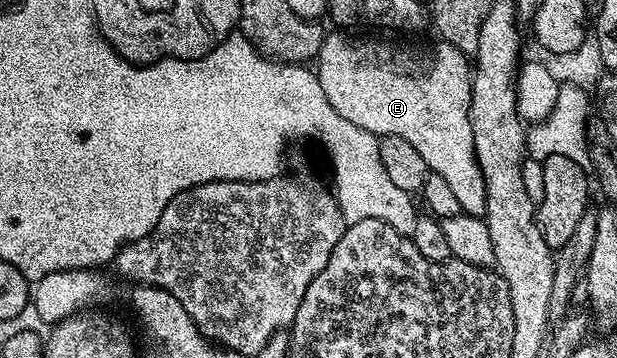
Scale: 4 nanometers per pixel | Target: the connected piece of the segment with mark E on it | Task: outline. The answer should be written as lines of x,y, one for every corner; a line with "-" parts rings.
355,33
335,34
339,35
324,34
317,56
317,74
321,89
325,89
325,97
329,97
329,105
333,105
345,121
353,121
353,125
377,137
405,137
405,141
425,157
428,172
449,181
457,201
461,201
462,214
482,216
487,209
487,198
483,174
475,159
473,125
469,121
473,67
468,56
442,41
436,42
432,51
410,51
407,47
382,43
379,39
358,39

